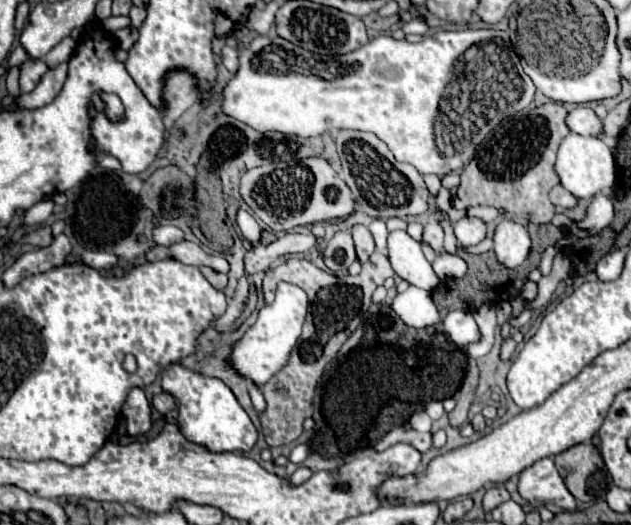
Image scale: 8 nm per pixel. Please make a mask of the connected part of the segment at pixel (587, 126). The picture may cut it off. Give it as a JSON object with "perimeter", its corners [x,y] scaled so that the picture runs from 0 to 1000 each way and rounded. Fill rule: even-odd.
{"perimeter":[[[919,200],[919,204],[906,208],[900,215],[897,238],[903,242],[903,250],[910,250],[916,257],[938,257],[938,261],[945,261],[945,257],[957,253],[954,227],[941,215],[941,208],[935,208],[929,200]]]}

